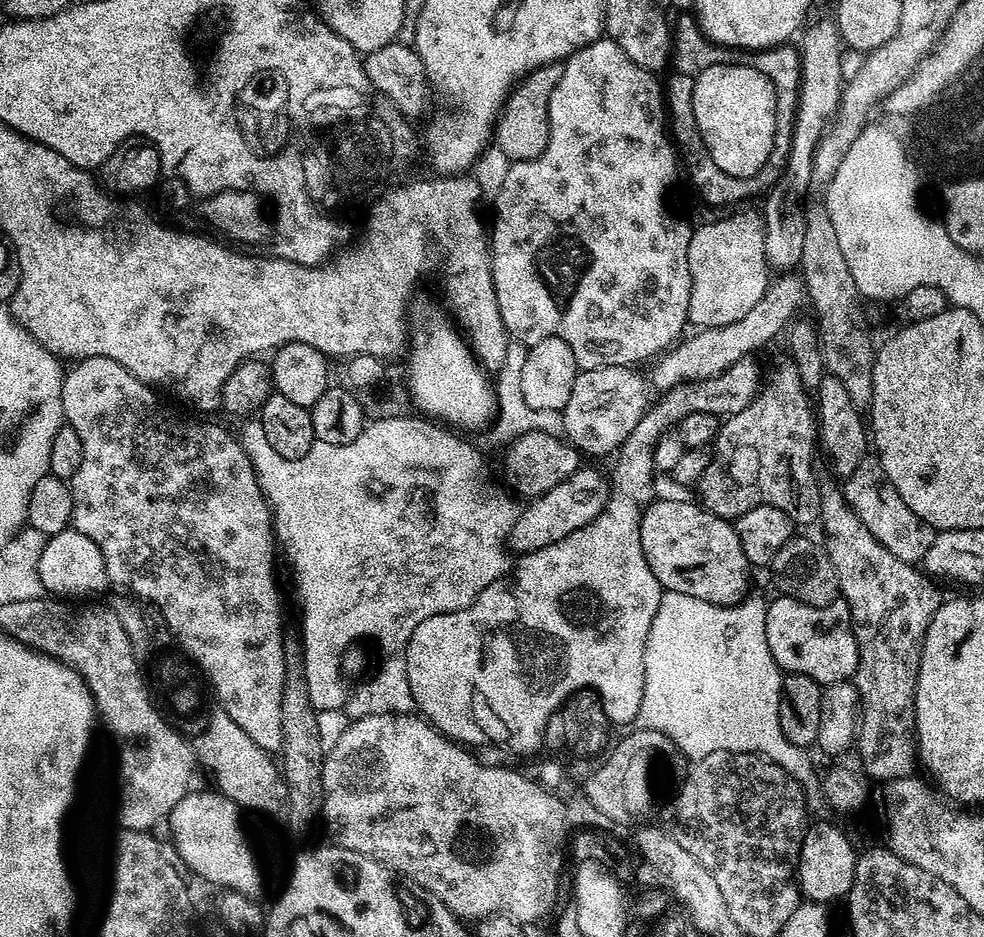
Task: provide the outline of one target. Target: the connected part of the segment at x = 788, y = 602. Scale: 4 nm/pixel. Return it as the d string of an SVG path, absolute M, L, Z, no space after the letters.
M783 594L777 597L766 610L766 642L778 667L785 673L806 674L806 678L814 678L822 686L851 681L858 666L858 642L854 638L848 603L837 598L830 606L810 606Z

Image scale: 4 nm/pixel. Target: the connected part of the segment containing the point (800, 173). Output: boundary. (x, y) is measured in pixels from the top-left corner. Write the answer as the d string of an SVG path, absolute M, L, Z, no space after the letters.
M830 17L830 19L820 18L810 24L811 22L803 29L800 36L802 42L798 44L801 58L800 98L797 104L791 148L787 156L782 183L765 195L764 200L766 202L764 204L764 212L762 211L762 219L764 221L764 256L768 260L769 267L784 272L795 269L801 260L805 232L802 203L808 190L812 162L816 155L816 146L824 132L826 122L828 121L829 123L839 109L840 95L842 95L844 87L842 56L840 54L842 39L837 23Z

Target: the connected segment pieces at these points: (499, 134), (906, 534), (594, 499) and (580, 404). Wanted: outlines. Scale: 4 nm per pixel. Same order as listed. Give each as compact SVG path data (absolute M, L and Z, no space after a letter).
M560 64L536 68L509 93L497 117L494 142L511 162L533 160L546 148L549 142L549 96L562 78L562 70L563 65Z
M865 458L858 470L843 481L842 491L854 514L858 514L862 526L866 526L866 530L870 530L870 534L874 534L874 538L878 538L878 542L882 542L882 546L894 554L894 558L902 558L902 562L910 565L923 561L926 550L930 550L930 542L934 542L937 529L918 518L918 514L914 514L914 510L902 502L898 490L894 490L886 478L886 470L882 470L879 459Z
M581 466L577 472L558 482L550 490L535 497L528 509L521 511L512 527L510 544L517 553L533 552L566 538L574 530L586 526L606 506L610 499L610 487L600 472Z
M606 366L605 368L586 368L580 370L570 392L569 401L566 402L562 411L563 435L573 448L579 450L585 457L604 456L607 452L615 453L630 438L630 430L638 426L638 422L648 411L650 399L648 400L649 385L644 385L644 380L639 376L635 367L629 366Z

